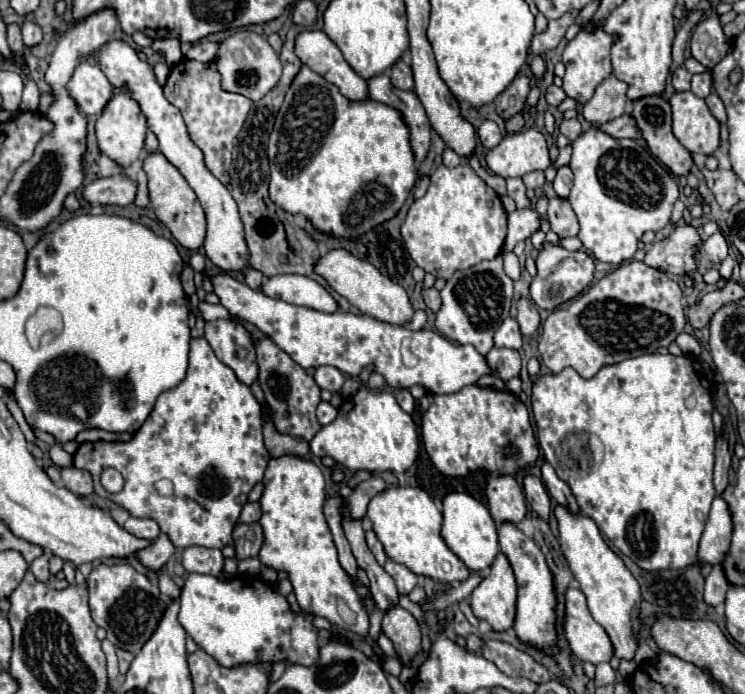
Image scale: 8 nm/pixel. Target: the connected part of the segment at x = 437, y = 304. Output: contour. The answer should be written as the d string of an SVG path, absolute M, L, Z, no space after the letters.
M435 287L423 291L423 301L425 301L425 305L427 305L433 313L437 313L437 311L441 309L441 297L439 297L439 291L437 291Z

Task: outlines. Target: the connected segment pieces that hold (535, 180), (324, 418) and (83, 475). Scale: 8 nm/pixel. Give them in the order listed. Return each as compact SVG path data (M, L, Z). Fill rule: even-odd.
M543 171L527 173L527 175L523 177L523 183L525 183L525 187L529 187L529 189L541 189L541 187L545 185L545 175L543 175Z
M321 401L319 407L317 407L317 419L319 419L319 423L321 425L329 425L331 421L335 421L335 417L337 417L337 407L333 407L331 403Z
M67 467L67 469L61 469L61 477L63 477L65 487L69 491L73 491L75 495L85 497L85 495L93 493L93 479L91 479L89 471L83 471L77 467Z

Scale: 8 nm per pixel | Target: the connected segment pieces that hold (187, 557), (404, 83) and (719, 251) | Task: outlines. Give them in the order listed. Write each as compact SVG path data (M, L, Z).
M187 547L183 551L183 567L189 573L205 573L219 575L223 571L225 557L221 549L205 549L205 547Z
M399 59L393 67L391 67L391 83L397 87L397 89L407 89L407 91L413 91L413 73L411 73L411 67L407 63L407 59Z
M713 233L711 237L707 237L705 245L703 245L703 255L711 261L711 263L721 263L727 257L727 241L721 233Z

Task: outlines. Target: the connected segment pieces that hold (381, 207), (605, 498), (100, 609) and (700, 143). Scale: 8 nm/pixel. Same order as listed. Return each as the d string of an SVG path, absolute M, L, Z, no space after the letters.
M305 65L293 79L277 113L267 153L271 163L271 201L275 201L275 205L287 213L305 215L317 231L339 239L361 237L367 233L367 229L375 229L375 225L395 217L417 181L415 157L409 145L409 129L399 111L373 99L349 101L335 85L327 83Z
M643 355L643 357L635 357L635 359L627 359L621 361L617 365L607 365L603 367L595 377L591 379L583 379L575 369L567 367L557 375L543 375L533 383L533 415L535 415L535 423L537 423L537 441L539 447L545 455L545 459L551 463L551 467L559 473L559 477L563 477L563 481L567 481L567 485L571 487L581 513L591 517L599 531L623 553L627 555L631 561L635 561L641 569L645 571L667 571L667 569L685 569L695 565L699 569L699 573L703 577L707 577L707 573L711 573L713 565L699 561L697 549L699 549L699 539L703 535L703 525L707 523L709 517L709 509L711 509L711 501L715 497L715 487L713 487L713 449L715 449L715 429L713 429L713 421L711 421L711 411L713 411L713 401L711 401L711 391L709 391L709 381L699 365L697 359L681 355Z
M129 563L97 565L89 575L87 589L93 621L107 631L107 639L113 645L135 655L151 639L151 633L155 633L155 629L159 627L159 621L163 619L163 613L169 605L159 587Z
M691 91L675 93L669 103L673 109L673 135L702 169L706 158L719 149L719 121L711 115L707 103Z

